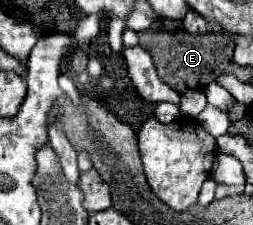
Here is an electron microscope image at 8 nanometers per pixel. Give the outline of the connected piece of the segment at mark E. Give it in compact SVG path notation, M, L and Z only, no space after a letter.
M157 19L147 31L137 33L139 45L147 47L151 57L153 57L153 65L157 69L157 75L171 89L175 89L177 93L197 91L197 89L201 91L205 85L209 85L211 81L215 81L223 73L233 75L233 67L237 69L237 65L233 63L233 39L231 37L227 37L223 33L191 35L179 27L183 27L181 21Z

